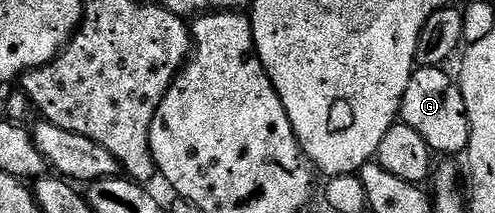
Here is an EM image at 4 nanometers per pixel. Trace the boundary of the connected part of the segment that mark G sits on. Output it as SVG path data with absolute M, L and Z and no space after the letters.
M418 67L409 80L407 90L403 94L400 119L411 130L419 130L423 134L423 142L434 153L461 152L469 147L469 119L467 106L463 102L461 85L445 73L444 67L422 68Z

